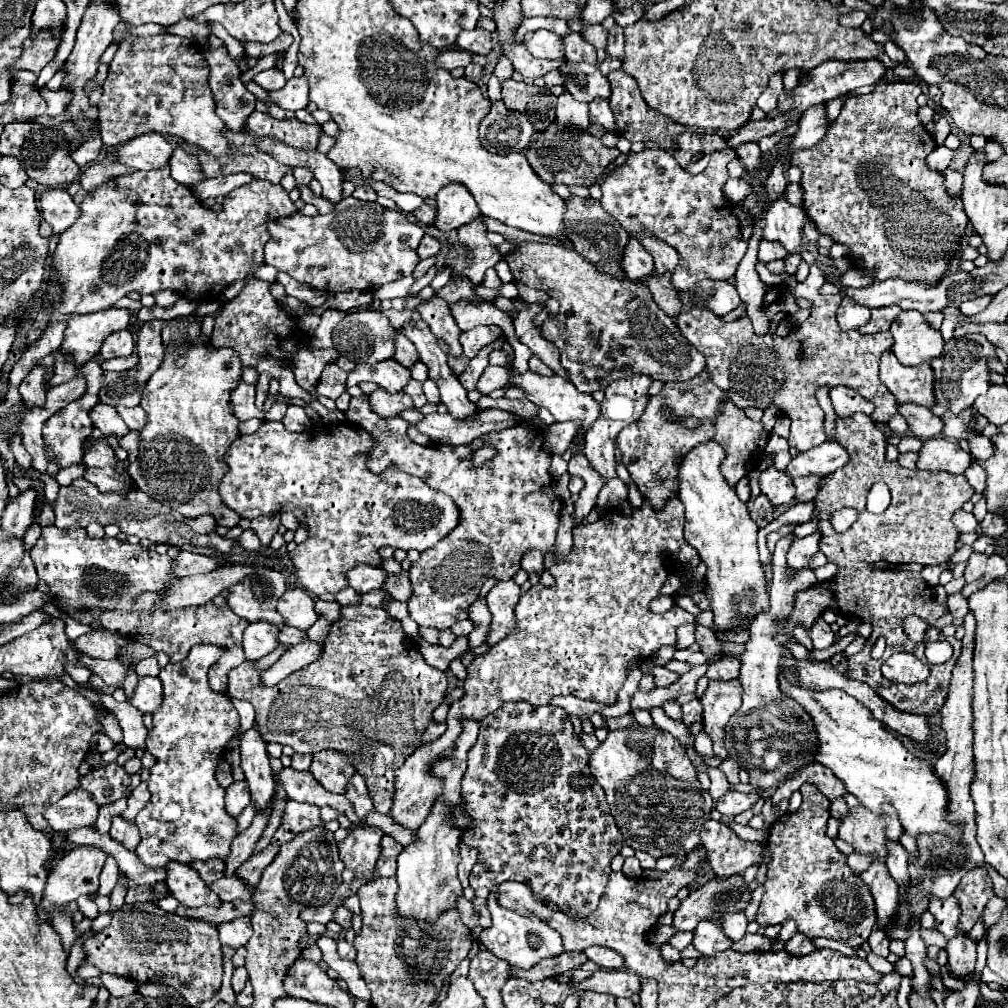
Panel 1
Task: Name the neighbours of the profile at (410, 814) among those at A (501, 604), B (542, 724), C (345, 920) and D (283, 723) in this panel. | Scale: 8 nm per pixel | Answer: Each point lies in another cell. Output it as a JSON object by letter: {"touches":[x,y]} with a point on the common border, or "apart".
{"A":{"touches":[514,624]},"B":{"touches":[514,701]},"C":"apart","D":{"touches":[394,777]}}

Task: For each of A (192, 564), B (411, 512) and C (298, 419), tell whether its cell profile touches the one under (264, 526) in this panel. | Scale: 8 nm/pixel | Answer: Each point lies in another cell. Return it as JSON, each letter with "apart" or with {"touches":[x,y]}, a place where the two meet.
{"A":"apart","B":{"touches":[266,514]},"C":"apart"}

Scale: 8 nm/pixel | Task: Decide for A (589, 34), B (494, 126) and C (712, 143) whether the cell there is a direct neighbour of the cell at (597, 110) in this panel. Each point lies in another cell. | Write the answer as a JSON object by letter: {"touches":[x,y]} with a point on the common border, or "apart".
{"A":"apart","B":"apart","C":{"touches":[613,115]}}

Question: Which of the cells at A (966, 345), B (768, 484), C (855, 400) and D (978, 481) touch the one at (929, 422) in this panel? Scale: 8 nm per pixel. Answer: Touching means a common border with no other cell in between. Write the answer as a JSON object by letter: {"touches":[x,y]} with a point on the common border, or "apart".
{"A":{"touches":[934,413]},"B":"apart","C":"apart","D":"apart"}

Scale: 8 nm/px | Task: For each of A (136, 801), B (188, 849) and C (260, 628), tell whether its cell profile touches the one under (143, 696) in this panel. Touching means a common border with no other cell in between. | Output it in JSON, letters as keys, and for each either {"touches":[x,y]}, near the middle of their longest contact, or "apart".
{"A":"apart","B":{"touches":[162,694]},"C":"apart"}

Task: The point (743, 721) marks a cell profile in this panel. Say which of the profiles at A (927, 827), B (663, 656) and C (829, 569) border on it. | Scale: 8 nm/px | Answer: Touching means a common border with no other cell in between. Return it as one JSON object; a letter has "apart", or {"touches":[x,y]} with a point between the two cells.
{"A":{"touches":[805,710]},"B":"apart","C":{"touches":[815,576]}}

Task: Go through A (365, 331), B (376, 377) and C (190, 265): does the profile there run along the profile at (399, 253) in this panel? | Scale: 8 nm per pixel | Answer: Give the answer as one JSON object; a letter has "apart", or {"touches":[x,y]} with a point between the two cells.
{"A":"apart","B":"apart","C":{"touches":[269,233]}}

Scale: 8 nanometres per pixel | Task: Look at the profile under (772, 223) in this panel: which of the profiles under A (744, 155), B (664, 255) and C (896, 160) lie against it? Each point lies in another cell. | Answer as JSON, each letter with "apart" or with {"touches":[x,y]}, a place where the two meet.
{"A":"apart","B":"apart","C":{"touches":[805,213]}}

